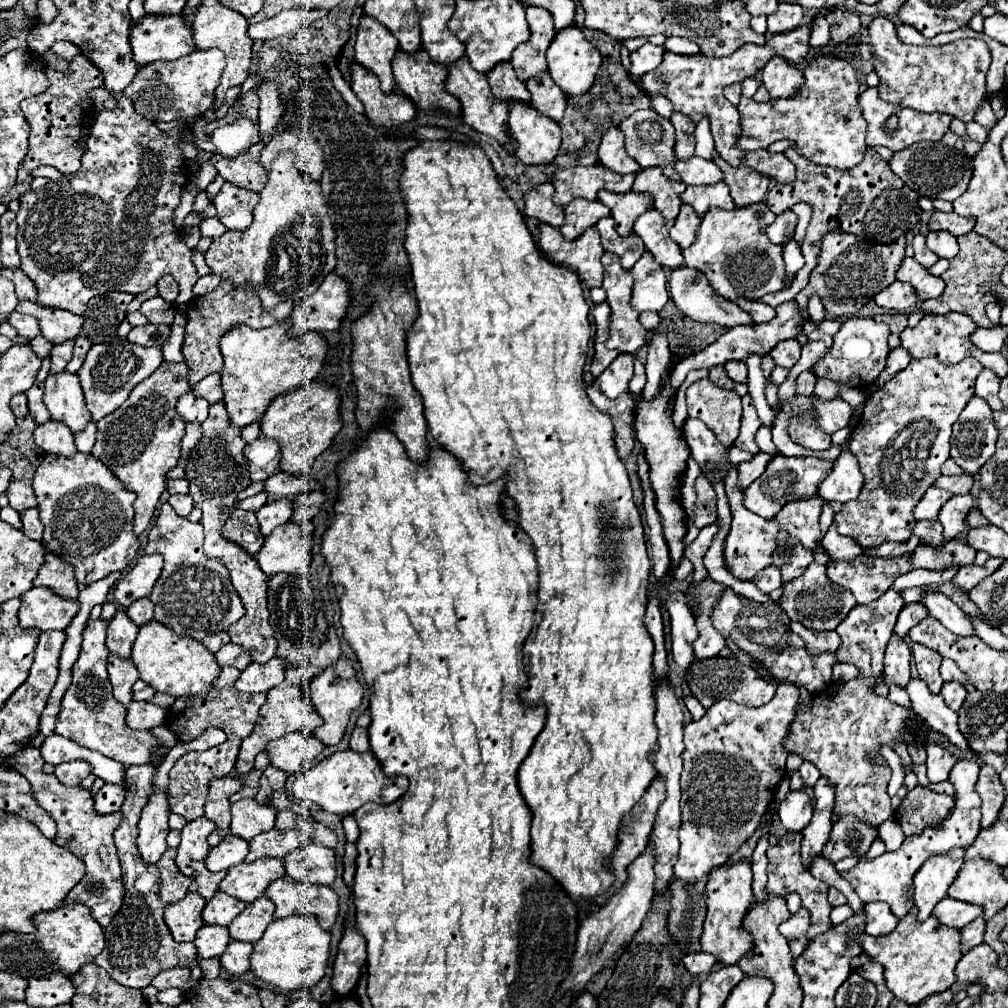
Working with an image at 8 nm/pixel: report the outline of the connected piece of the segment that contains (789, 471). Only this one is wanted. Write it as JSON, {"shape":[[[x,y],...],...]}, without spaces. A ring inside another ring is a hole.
{"shape":[[[773,457],[767,473],[763,473],[755,483],[751,483],[745,491],[743,497],[743,505],[761,515],[763,519],[771,519],[775,517],[775,513],[779,513],[779,509],[793,501],[795,497],[811,497],[818,490],[819,483],[831,473],[833,461],[819,460],[814,457]]]}

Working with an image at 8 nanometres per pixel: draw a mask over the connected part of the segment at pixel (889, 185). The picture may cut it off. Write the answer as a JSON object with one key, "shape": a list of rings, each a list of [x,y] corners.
{"shape":[[[867,149],[865,159],[857,167],[847,171],[815,165],[805,157],[801,157],[797,151],[785,151],[785,155],[795,163],[797,177],[793,183],[773,185],[767,193],[767,205],[771,211],[781,213],[783,209],[791,209],[795,203],[807,203],[811,205],[813,215],[801,247],[805,257],[805,267],[799,273],[795,273],[795,281],[791,281],[789,288],[767,294],[758,300],[772,307],[794,300],[797,294],[808,285],[811,271],[817,265],[819,241],[823,233],[839,229],[859,237],[875,239],[879,243],[891,243],[897,237],[909,233],[919,223],[919,217],[921,217],[921,209],[917,205],[919,195],[913,189],[909,189],[899,177],[895,177],[891,167],[875,149]]]}

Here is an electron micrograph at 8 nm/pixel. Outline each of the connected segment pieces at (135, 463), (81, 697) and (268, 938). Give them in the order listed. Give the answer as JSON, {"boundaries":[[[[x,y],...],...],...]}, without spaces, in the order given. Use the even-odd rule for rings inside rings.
{"boundaries":[[[[167,363],[141,381],[131,391],[131,397],[111,415],[97,421],[97,443],[93,455],[101,459],[129,489],[137,493],[135,501],[135,535],[141,535],[151,517],[155,515],[161,493],[165,491],[167,473],[177,465],[181,453],[181,437],[185,433],[185,421],[175,411],[177,399],[187,393],[187,365],[185,363]]],[[[89,621],[83,631],[83,645],[79,657],[73,665],[73,683],[67,689],[61,713],[57,715],[54,732],[63,735],[87,749],[99,751],[105,757],[115,761],[123,761],[123,765],[159,765],[153,753],[159,747],[159,739],[151,731],[131,731],[125,725],[125,707],[113,697],[113,689],[107,677],[107,655],[109,649],[105,645],[105,629],[107,621]]],[[[291,915],[285,919],[275,919],[259,943],[255,943],[251,955],[251,971],[265,983],[271,983],[283,991],[293,991],[299,987],[313,987],[327,969],[331,947],[331,933],[321,929],[321,925],[311,915]]]]}

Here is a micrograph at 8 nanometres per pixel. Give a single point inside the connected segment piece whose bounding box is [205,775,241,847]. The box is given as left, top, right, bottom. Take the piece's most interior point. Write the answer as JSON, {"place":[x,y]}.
{"place":[217,807]}

